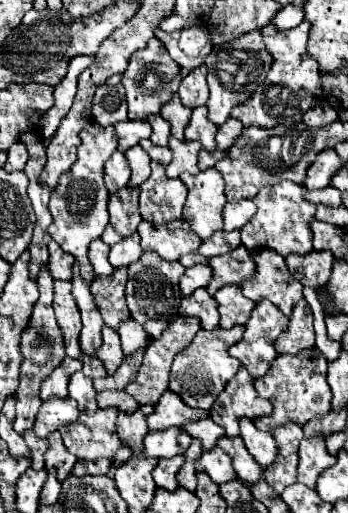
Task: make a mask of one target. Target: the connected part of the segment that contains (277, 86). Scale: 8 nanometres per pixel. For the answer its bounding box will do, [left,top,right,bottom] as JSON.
[231,21,323,129]

